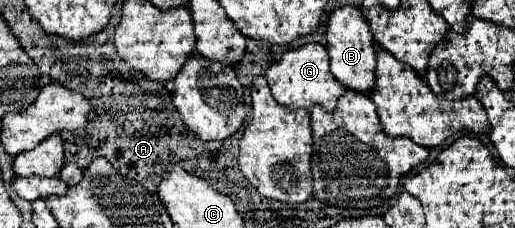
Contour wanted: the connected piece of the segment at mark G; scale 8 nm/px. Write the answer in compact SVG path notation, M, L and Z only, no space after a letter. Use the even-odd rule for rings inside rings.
M306 44L296 50L288 50L282 54L280 62L274 62L266 70L266 80L272 90L272 96L278 104L286 108L312 108L320 104L324 110L334 112L338 98L346 92L344 86L330 74L330 56L324 46L320 44Z

